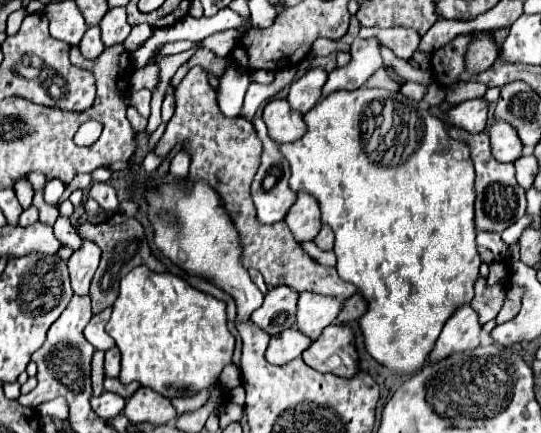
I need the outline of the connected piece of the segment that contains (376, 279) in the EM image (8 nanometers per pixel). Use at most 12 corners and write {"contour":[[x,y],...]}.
{"contour":[[334,91],[280,145],[366,351],[472,301],[474,165],[428,105]]}

